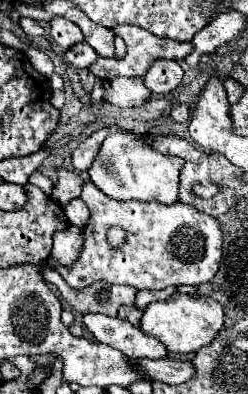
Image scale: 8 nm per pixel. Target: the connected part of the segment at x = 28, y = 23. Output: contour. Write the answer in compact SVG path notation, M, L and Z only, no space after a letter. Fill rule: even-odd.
M21 18L19 20L21 28L27 32L27 34L33 34L33 36L43 36L43 26L31 18Z

